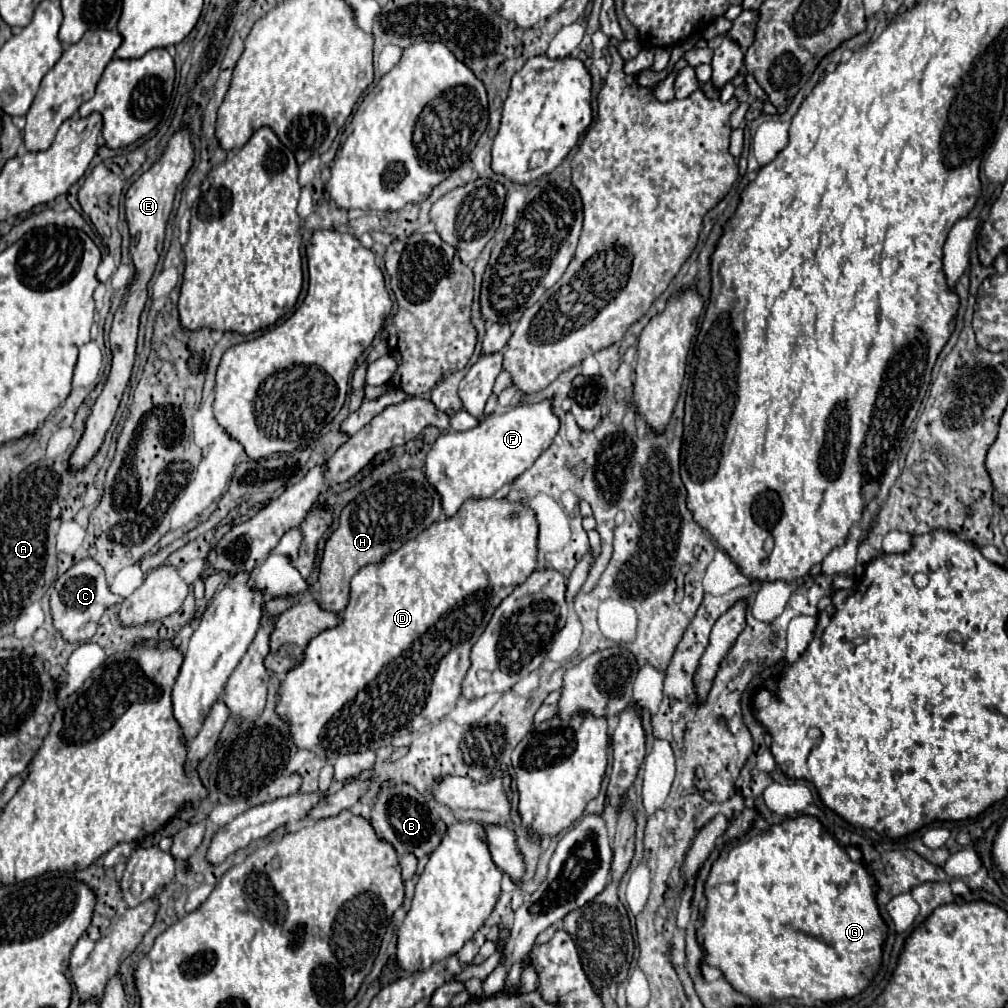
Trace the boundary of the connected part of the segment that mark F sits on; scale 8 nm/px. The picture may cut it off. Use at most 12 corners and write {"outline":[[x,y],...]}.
{"outline":[[517,404],[437,438],[425,460],[453,516],[523,474],[559,430]]}

